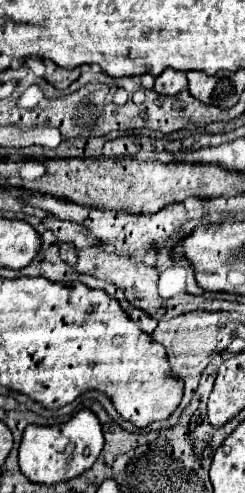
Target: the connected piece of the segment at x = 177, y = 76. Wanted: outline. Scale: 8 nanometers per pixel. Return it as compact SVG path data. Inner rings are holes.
M168 68L168 70L164 70L164 72L160 74L160 78L156 78L154 90L156 90L158 94L164 94L164 96L180 94L182 90L186 90L186 74Z

